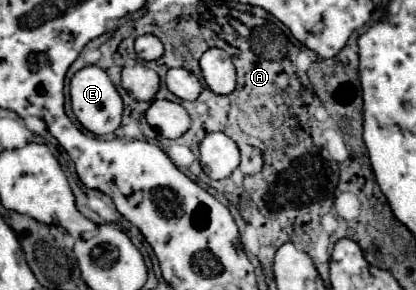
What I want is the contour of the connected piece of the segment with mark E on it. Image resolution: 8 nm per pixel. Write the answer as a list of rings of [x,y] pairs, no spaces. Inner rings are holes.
[[[88,65],[88,67],[80,69],[78,73],[74,73],[72,83],[70,83],[70,95],[72,95],[72,109],[76,113],[76,119],[90,133],[106,135],[106,133],[112,133],[120,127],[124,103],[104,69],[96,67],[96,65]]]

